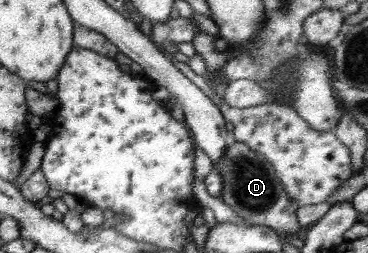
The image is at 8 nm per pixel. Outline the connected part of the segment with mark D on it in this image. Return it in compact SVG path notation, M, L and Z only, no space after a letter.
M231 141L224 151L222 160L218 162L216 171L222 177L222 202L248 225L270 227L277 232L277 235L296 235L301 228L297 217L299 204L290 200L272 164L264 155L248 148L248 144L244 142Z

